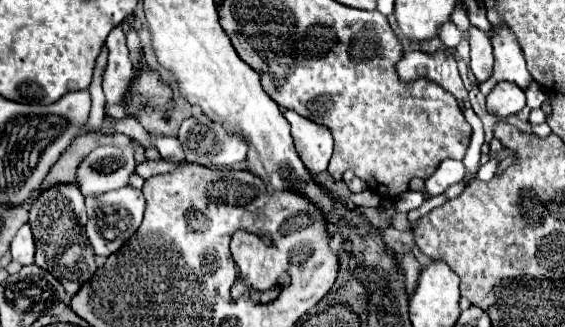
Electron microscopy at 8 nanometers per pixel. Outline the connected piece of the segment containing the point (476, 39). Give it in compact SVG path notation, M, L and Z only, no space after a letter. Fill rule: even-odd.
M471 27L469 29L469 43L471 43L471 71L477 83L483 83L493 73L493 51L491 41L485 31Z

